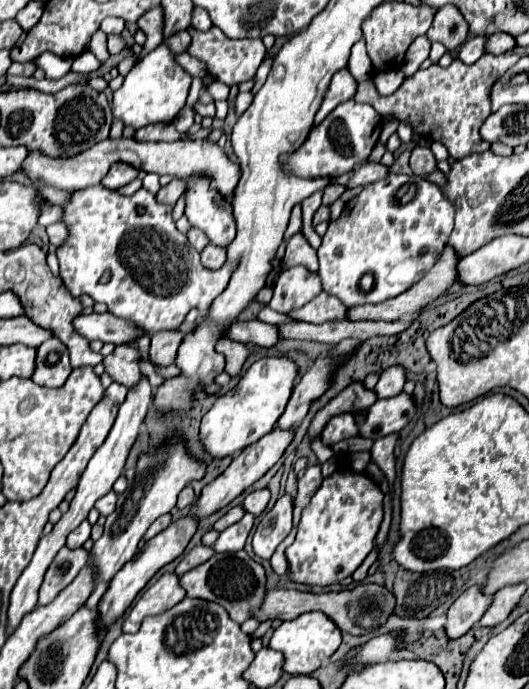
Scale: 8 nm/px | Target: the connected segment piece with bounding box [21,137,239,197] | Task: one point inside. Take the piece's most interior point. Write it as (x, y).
(181, 158)

